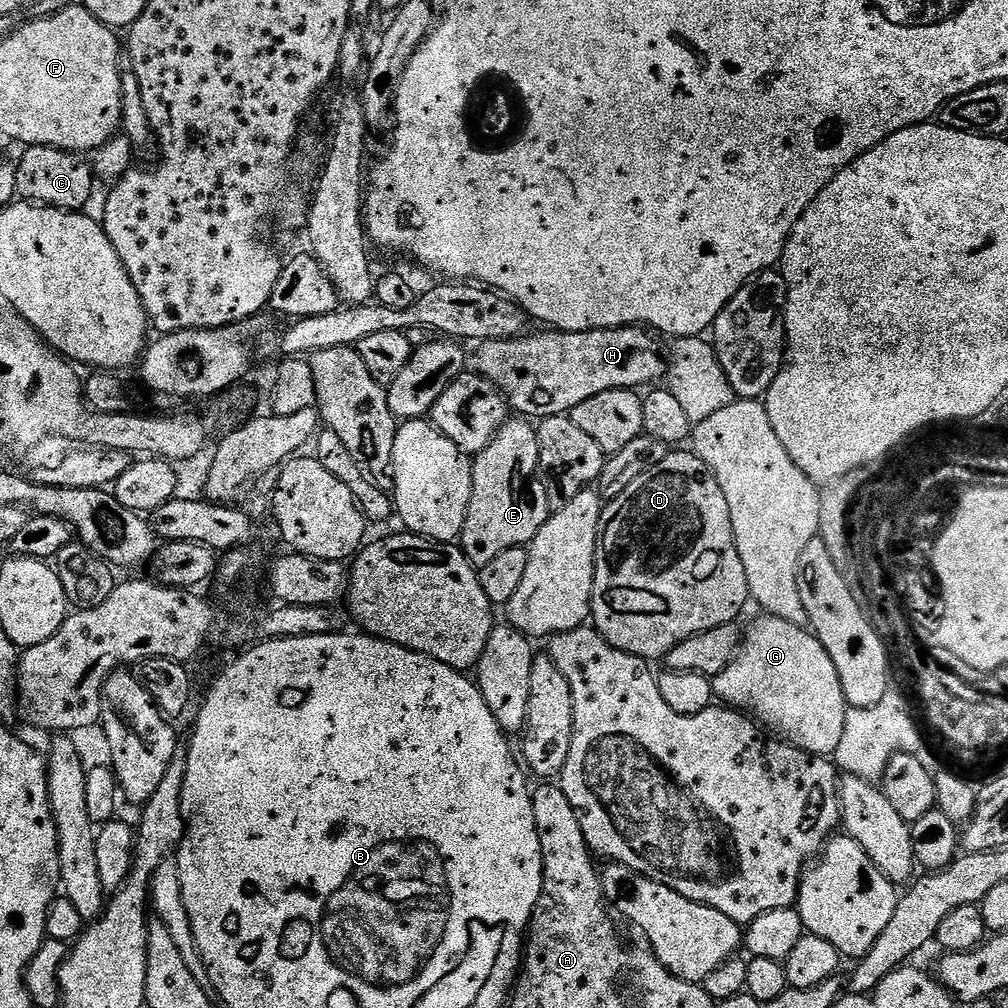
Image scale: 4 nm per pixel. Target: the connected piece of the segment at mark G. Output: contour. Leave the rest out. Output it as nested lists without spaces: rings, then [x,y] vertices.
[[[760,614],[743,633],[735,658],[711,681],[712,695],[721,705],[747,714],[795,748],[826,757],[838,750],[849,706],[830,654],[807,627]]]

